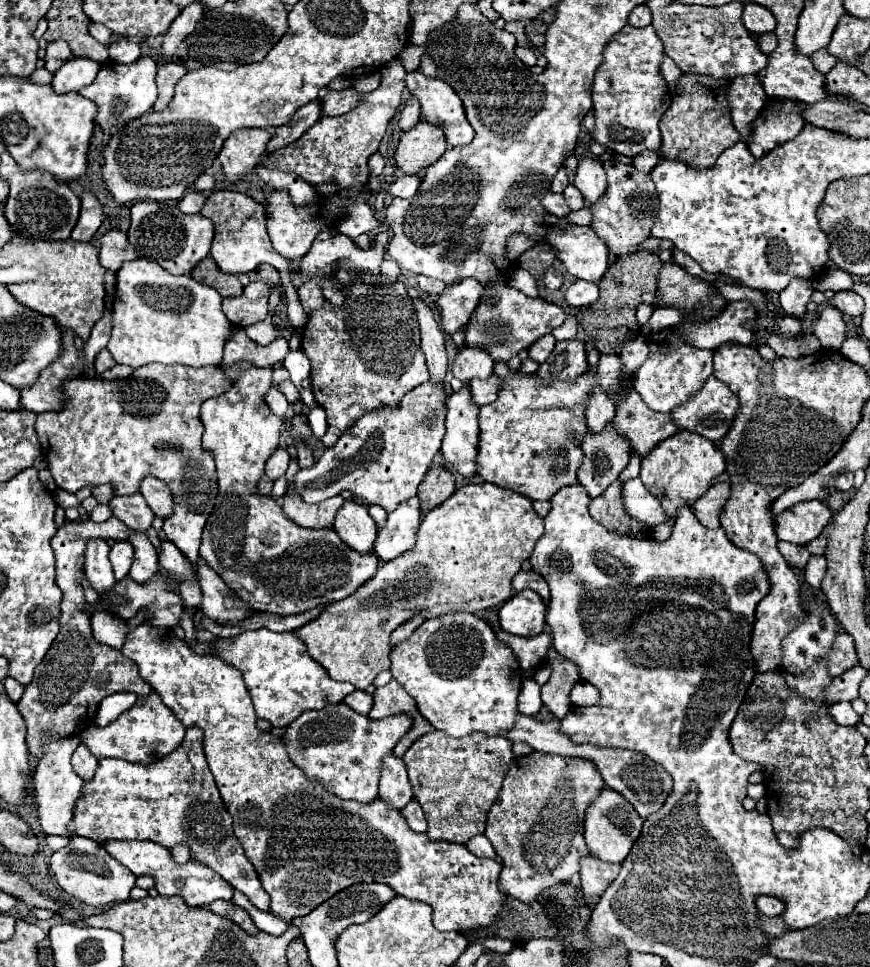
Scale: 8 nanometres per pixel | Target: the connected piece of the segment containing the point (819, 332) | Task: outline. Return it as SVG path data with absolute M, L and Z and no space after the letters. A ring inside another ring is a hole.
M823 306L821 314L819 314L819 320L813 328L813 334L817 336L817 340L821 342L823 348L839 350L843 340L847 338L843 314L833 306Z

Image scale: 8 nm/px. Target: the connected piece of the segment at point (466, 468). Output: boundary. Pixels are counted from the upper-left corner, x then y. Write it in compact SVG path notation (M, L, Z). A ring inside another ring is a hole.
M469 382L447 400L447 432L443 438L443 458L461 476L475 476L475 456L479 442L479 406L469 396Z

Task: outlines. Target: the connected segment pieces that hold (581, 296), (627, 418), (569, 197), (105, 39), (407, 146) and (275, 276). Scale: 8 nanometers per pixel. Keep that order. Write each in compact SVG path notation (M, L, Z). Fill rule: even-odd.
M577 280L573 286L567 288L565 292L565 298L567 298L567 304L569 306L589 306L597 300L597 284L593 282L585 282L585 280Z
M631 390L621 404L617 404L617 412L613 418L615 430L631 442L633 452L645 458L661 440L673 436L679 428L673 424L671 414L653 412L635 390Z
M569 184L569 186L563 190L563 196L565 196L567 204L571 206L571 210L581 210L581 208L585 206L585 200L583 200L581 192L579 192L573 184Z
M91 22L91 24L89 24L89 34L91 34L95 40L99 40L101 44L109 44L109 42L111 42L111 32L109 32L105 26L101 26L101 24Z
M421 120L401 134L395 150L395 164L403 174L421 174L427 166L439 160L445 150L447 142L441 128Z
M259 264L259 266L255 268L255 272L257 272L269 286L277 286L277 284L281 282L279 272L277 272L273 266L269 266L269 264Z

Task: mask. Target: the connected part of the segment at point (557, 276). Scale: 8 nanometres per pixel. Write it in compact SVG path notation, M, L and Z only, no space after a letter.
M549 268L549 270L545 272L545 276L543 276L543 284L545 284L545 288L549 288L549 290L559 290L559 288L563 286L563 276L561 276L561 272L557 272L555 268Z

